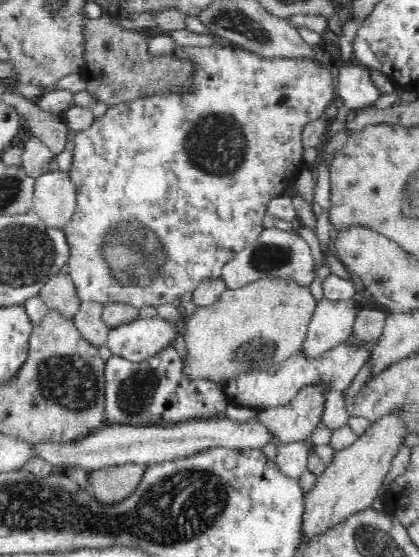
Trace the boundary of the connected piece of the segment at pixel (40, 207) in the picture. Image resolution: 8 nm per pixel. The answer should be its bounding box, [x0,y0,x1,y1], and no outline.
[31,172,76,230]

